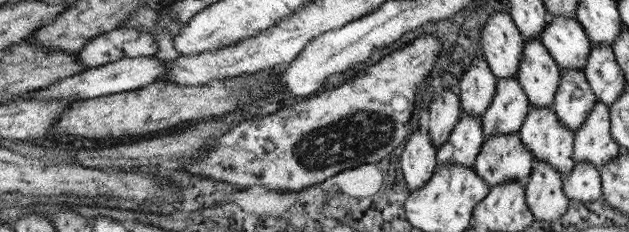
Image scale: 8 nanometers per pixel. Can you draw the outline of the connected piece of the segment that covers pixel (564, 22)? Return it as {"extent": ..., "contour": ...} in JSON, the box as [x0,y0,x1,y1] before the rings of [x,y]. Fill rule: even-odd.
{"extent":[541,16,591,70],"contour":[[[551,16],[547,20],[547,30],[541,36],[541,44],[549,50],[559,70],[583,70],[591,56],[591,42],[587,32],[571,16]]]}

